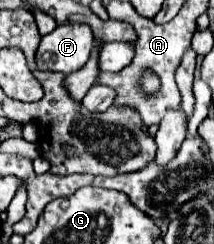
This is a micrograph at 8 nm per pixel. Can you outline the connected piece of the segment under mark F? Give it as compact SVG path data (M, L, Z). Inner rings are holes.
M63 24L41 38L35 52L35 64L39 70L73 74L83 68L93 48L91 28L85 24Z

